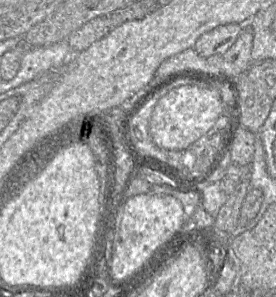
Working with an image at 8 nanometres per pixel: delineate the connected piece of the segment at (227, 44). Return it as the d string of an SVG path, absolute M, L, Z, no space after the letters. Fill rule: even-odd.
M237 23L218 26L198 38L194 49L204 58L223 55L235 44L242 29L243 25Z

